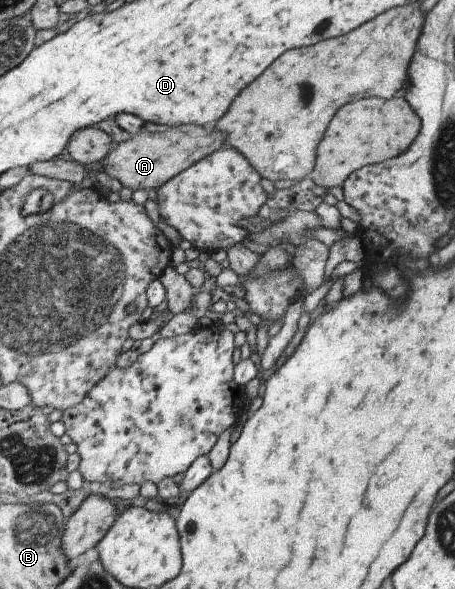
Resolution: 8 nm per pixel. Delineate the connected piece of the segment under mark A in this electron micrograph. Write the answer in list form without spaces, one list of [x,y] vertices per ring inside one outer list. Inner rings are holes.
[[[183,125],[168,127],[166,131],[134,134],[131,139],[120,142],[115,149],[111,149],[104,159],[98,162],[98,169],[102,169],[108,177],[120,181],[124,187],[132,191],[137,189],[158,189],[174,177],[182,176],[186,170],[197,161],[214,153],[216,149],[225,147],[225,135],[222,133],[208,133],[204,127]]]

